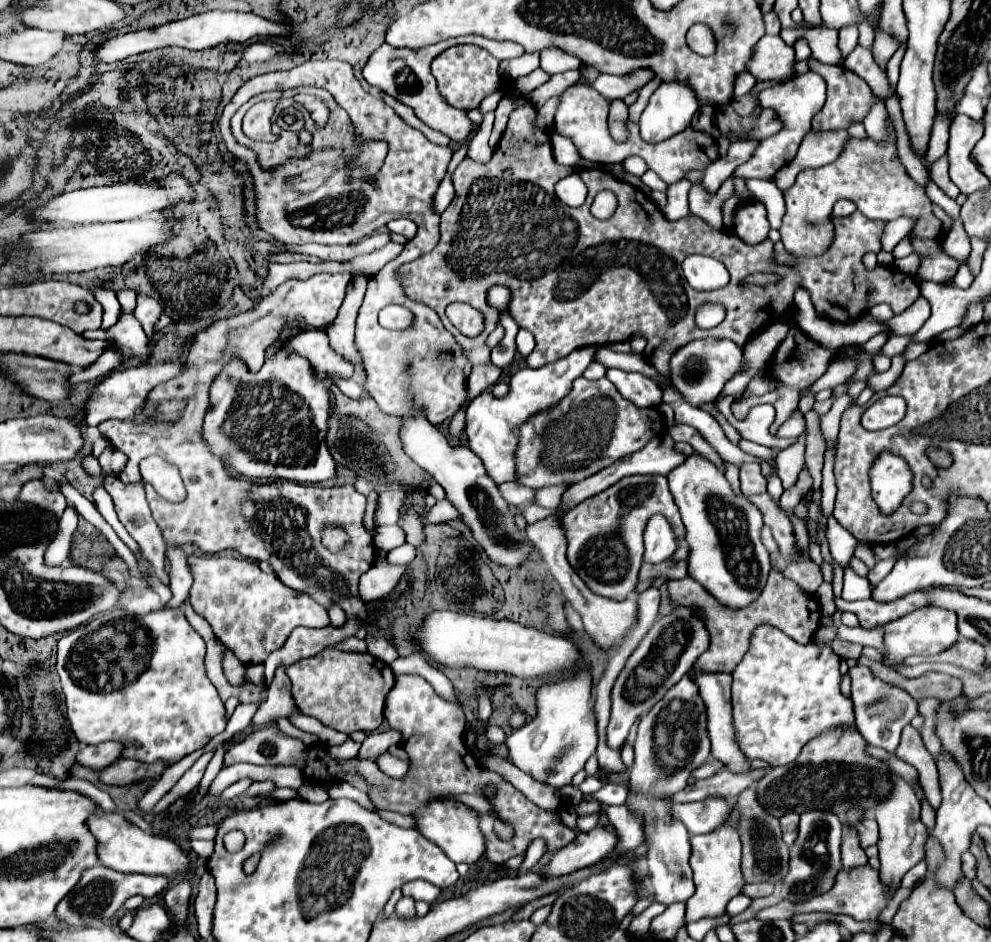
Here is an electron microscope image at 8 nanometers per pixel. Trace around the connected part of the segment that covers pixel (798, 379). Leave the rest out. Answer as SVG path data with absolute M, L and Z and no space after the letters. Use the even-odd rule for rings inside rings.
M792 325L790 331L788 331L788 337L786 337L786 339L782 341L782 345L776 349L776 353L774 353L774 357L772 357L772 365L770 365L772 377L774 377L776 381L780 381L782 387L776 389L776 391L772 391L772 393L766 393L766 395L762 395L762 397L748 397L748 399L736 401L736 403L732 405L734 417L736 417L736 419L744 419L746 413L748 413L754 405L770 403L770 405L776 409L776 421L772 423L770 433L776 435L776 431L780 429L780 425L798 409L798 399L800 399L800 397L798 397L798 391L800 391L802 387L810 387L816 379L820 379L820 377L824 375L824 371L828 369L830 361L834 359L834 355L836 355L836 351L830 351L830 349L822 347L820 343L808 339L796 325Z

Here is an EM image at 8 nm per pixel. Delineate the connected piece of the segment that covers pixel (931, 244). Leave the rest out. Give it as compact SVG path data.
M916 241L912 245L922 255L922 265L918 269L918 275L922 281L944 283L946 279L953 279L960 267L960 261L944 255L936 241L926 241L926 243Z

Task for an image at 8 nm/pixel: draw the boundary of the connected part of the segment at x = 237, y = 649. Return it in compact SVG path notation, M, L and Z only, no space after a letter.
M188 555L194 577L190 605L214 629L214 635L244 663L264 663L272 651L280 649L294 627L326 627L330 623L324 607L308 595L284 587L276 575L264 573L256 561L234 557Z

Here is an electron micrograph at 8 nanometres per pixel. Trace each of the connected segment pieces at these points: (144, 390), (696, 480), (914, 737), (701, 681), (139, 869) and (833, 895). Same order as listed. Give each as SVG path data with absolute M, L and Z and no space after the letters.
M174 361L174 363L162 363L162 365L152 365L148 363L146 367L128 367L122 371L116 371L104 379L100 379L94 387L92 393L84 405L84 423L86 425L100 425L102 421L108 419L128 419L128 417L136 417L142 419L142 415L136 415L136 411L140 409L142 401L146 399L148 391L152 387L156 387L158 383L168 381L170 377L178 375L182 371L182 363Z
M696 451L688 455L682 465L674 467L666 477L686 527L686 543L690 547L690 575L702 583L720 603L734 609L750 605L764 589L770 571L770 557L760 541L760 527L764 525L762 511L746 497L736 497L724 473Z
M906 725L903 728L895 755L902 761L910 763L918 771L918 779L920 779L920 785L924 787L926 799L932 805L932 809L938 811L940 799L942 799L938 767L936 767L936 761L932 759L932 755L926 751L926 747L920 739L920 733L912 725Z
M702 673L694 679L700 687L700 695L706 703L708 711L708 735L712 741L712 757L726 763L730 771L748 771L750 767L746 765L746 757L740 753L736 741L734 741L734 727L732 727L732 705L730 705L730 683L732 675L730 673Z
M94 811L88 817L88 829L96 837L96 853L98 861L106 867L112 867L120 873L146 873L146 875L182 875L188 869L188 857L174 845L170 839L154 837L134 823L130 823L122 813L108 813L108 811Z
M868 863L864 867L856 867L856 871L842 871L840 875L836 875L836 883L832 887L832 891L826 891L824 895L818 895L816 899L810 899L802 905L772 905L766 907L762 911L758 911L754 915L754 919L758 921L766 921L766 919L790 919L790 915L794 913L808 913L808 911L824 911L824 913L838 913L838 915L850 915L856 921L876 921L878 915L882 913L882 909L888 905L890 897L888 897L888 883L884 883L880 879L880 871L870 867Z

